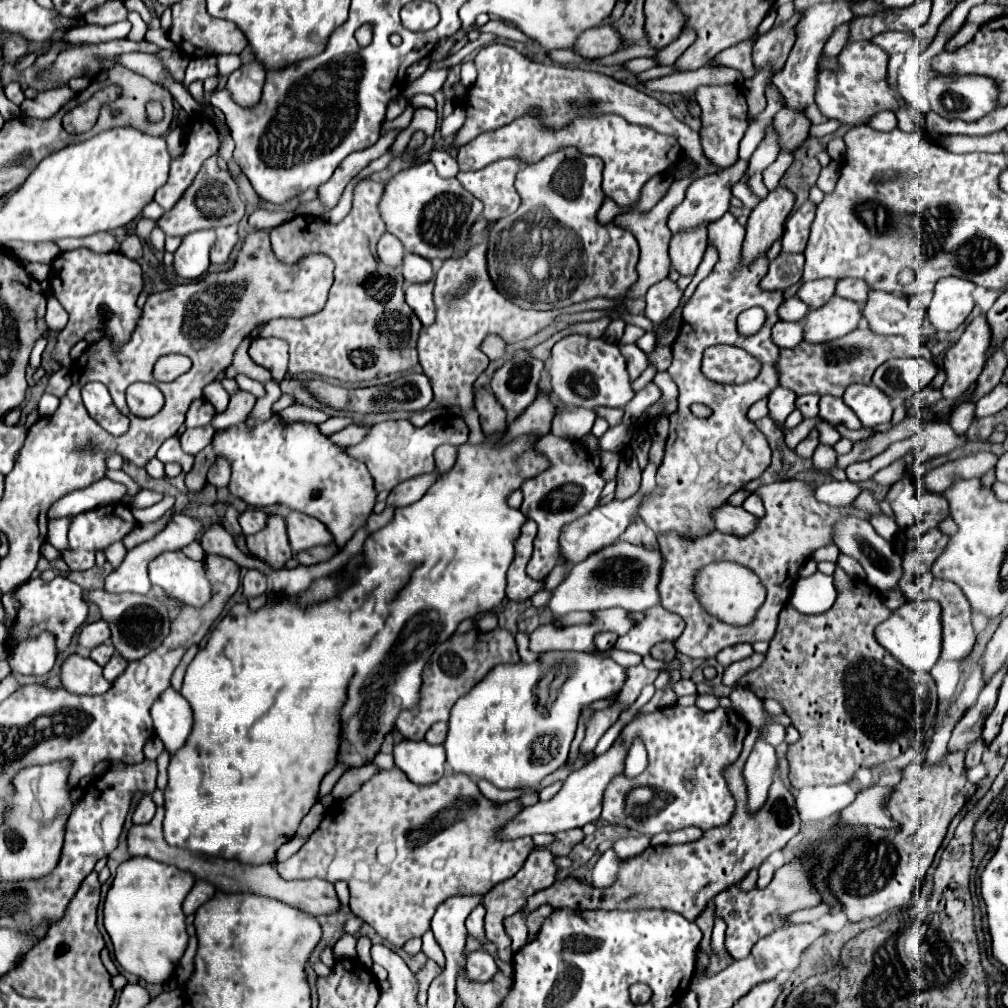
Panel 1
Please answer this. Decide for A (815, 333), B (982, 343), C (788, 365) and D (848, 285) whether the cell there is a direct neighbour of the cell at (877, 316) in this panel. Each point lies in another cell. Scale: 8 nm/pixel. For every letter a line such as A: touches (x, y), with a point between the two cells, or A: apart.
A: touches (863, 313)
B: apart
C: touches (872, 331)
D: touches (867, 296)

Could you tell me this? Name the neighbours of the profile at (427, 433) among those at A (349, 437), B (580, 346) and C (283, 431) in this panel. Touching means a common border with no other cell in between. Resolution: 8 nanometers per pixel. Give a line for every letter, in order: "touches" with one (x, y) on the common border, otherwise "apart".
A: touches (359, 440)
B: apart
C: touches (365, 465)

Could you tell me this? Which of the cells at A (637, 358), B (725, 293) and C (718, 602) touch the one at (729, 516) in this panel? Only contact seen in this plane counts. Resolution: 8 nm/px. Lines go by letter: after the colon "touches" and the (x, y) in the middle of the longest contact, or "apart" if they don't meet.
A: apart
B: touches (712, 517)
C: apart

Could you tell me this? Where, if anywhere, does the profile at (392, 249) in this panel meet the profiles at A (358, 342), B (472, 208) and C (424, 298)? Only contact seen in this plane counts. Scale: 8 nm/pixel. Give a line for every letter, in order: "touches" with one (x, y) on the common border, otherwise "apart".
A: touches (379, 256)
B: touches (399, 240)
C: apart

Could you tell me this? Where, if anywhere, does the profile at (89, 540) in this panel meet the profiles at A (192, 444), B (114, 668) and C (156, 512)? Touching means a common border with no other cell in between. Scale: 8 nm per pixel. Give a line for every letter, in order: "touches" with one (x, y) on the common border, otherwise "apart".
A: apart
B: apart
C: touches (133, 515)

